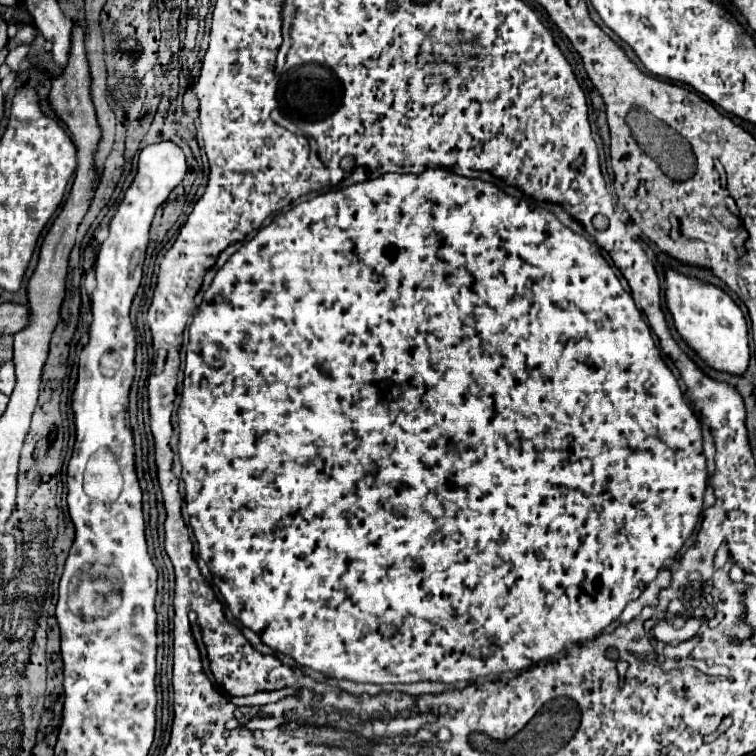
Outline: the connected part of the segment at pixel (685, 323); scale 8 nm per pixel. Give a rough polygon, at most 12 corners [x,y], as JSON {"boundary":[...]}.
{"boundary":[[666,269],[682,339],[720,371],[748,367],[748,325],[718,285]]}

